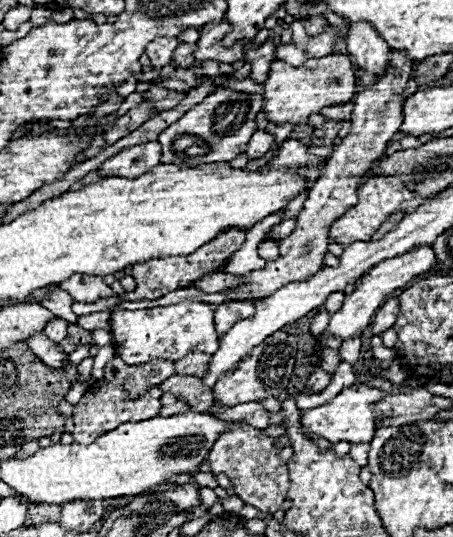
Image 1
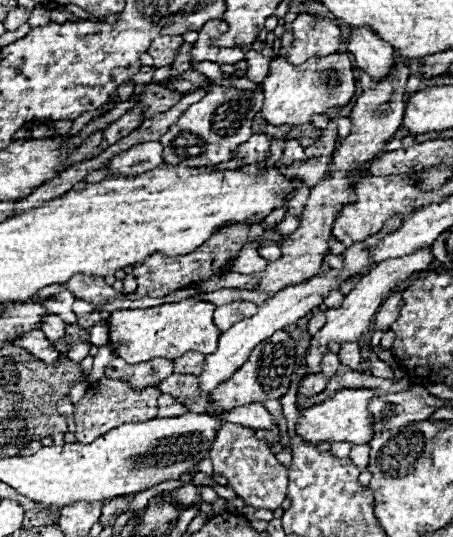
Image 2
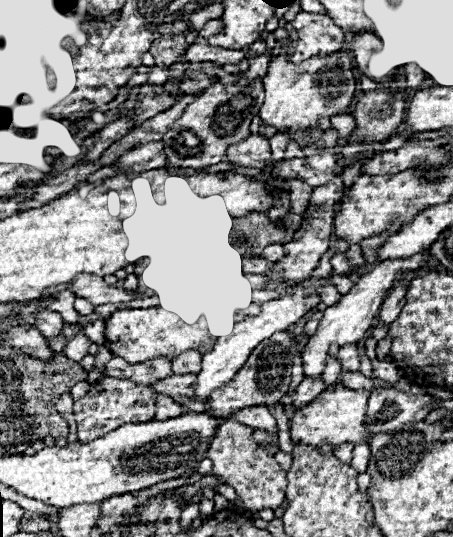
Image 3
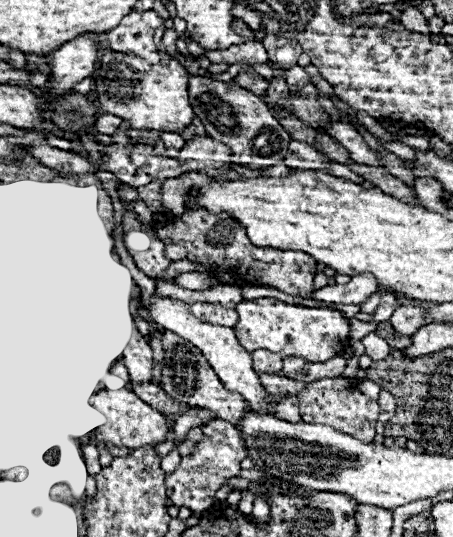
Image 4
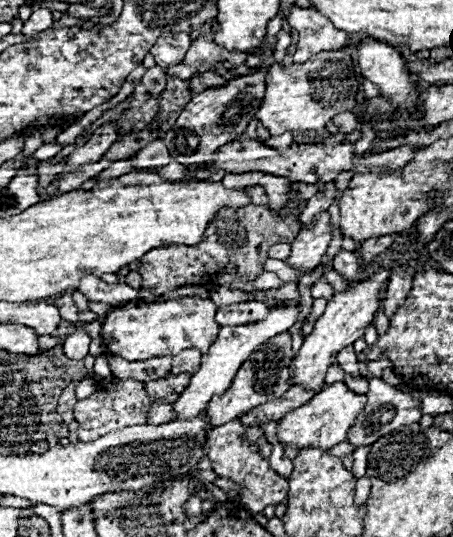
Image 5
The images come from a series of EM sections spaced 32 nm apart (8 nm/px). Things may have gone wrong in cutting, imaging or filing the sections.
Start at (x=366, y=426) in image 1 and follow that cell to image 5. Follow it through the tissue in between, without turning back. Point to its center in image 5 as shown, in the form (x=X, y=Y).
(x=324, y=422)

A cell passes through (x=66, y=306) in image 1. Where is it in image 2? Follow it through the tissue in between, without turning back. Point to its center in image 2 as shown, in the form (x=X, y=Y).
(x=62, y=303)

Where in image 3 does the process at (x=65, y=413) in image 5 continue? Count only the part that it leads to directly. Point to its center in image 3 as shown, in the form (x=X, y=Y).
(x=65, y=405)

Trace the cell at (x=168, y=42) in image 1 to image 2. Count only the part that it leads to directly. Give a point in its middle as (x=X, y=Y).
(x=163, y=50)

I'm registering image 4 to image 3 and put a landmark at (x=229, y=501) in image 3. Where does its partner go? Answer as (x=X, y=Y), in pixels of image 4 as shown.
(x=223, y=501)

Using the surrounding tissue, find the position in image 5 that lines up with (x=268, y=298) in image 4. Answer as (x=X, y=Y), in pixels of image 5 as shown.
(x=184, y=298)

